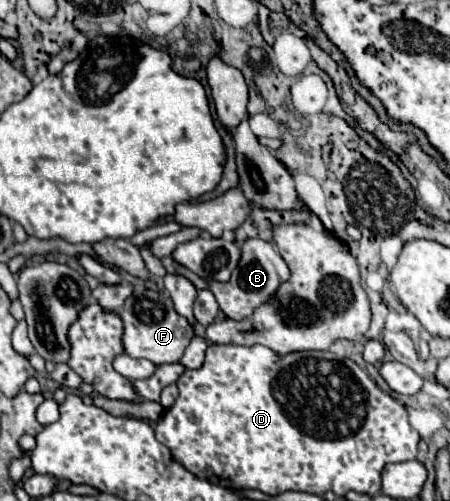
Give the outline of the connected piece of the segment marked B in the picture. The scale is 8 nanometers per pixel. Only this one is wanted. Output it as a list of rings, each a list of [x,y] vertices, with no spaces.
[[[252,238],[252,240],[246,240],[242,244],[242,258],[238,262],[238,268],[232,272],[232,278],[228,282],[208,280],[208,288],[216,296],[220,310],[228,318],[240,322],[244,318],[250,318],[258,306],[272,300],[276,296],[278,286],[282,282],[286,282],[288,278],[290,278],[290,270],[286,266],[286,262],[282,260],[280,252],[276,252],[276,248],[270,242]]]

